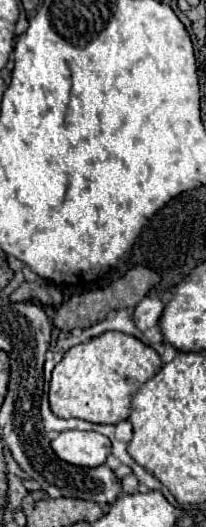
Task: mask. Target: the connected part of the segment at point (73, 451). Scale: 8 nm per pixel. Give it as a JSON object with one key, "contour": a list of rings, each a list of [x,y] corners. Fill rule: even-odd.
{"contour":[[[65,430],[51,442],[53,452],[73,464],[83,468],[95,468],[105,462],[111,454],[109,438],[97,432],[81,432],[81,430]]]}

